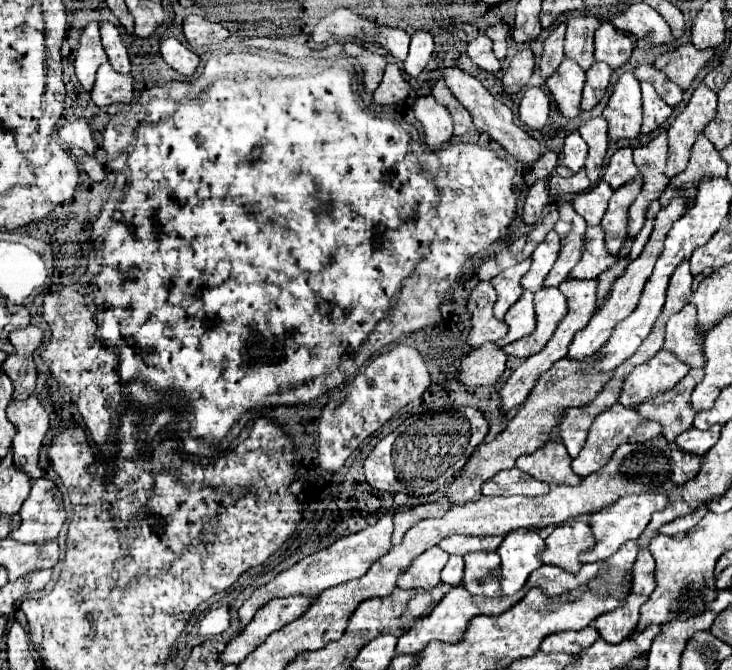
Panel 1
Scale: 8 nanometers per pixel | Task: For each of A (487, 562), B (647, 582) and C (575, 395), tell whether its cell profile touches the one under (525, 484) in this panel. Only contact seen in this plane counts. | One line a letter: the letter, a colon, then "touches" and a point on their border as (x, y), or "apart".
A: apart
B: apart
C: touches (493, 476)

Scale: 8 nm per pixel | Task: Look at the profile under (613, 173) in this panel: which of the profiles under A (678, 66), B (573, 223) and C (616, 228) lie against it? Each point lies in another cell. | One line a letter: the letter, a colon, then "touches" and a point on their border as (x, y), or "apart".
A: apart
B: apart
C: touches (625, 183)

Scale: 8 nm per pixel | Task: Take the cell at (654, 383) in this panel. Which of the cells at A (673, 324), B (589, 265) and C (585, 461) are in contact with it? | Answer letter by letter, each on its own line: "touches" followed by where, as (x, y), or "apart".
A: touches (676, 357)
B: apart
C: touches (627, 406)

